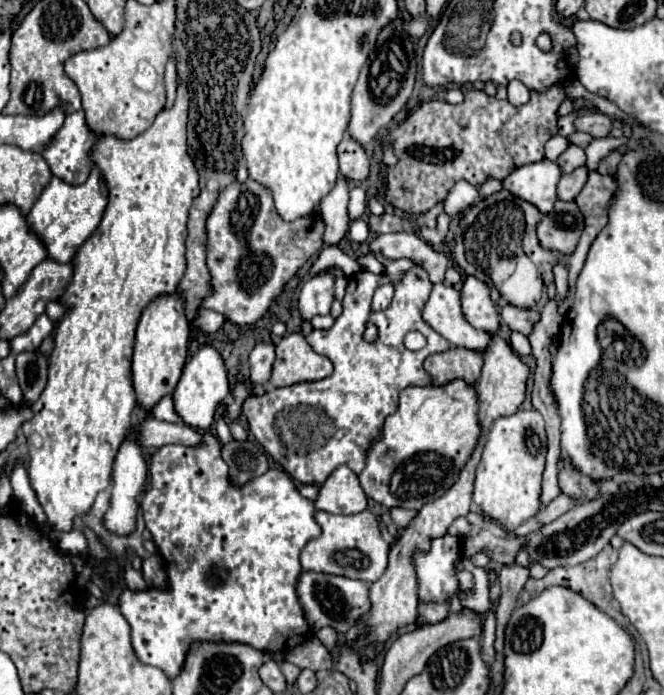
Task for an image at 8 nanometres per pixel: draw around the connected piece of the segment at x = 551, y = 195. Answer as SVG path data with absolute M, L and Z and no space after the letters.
M540 160L534 164L520 166L504 178L504 188L516 194L522 200L532 202L542 214L548 214L554 208L556 186L562 170L552 160Z

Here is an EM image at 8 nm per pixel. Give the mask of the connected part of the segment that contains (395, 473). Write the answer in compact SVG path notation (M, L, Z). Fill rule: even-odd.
M454 378L446 386L408 386L400 392L398 410L386 418L382 440L372 444L366 456L366 468L358 476L360 486L368 498L384 506L420 510L458 480L480 434L474 386L462 382L462 378Z

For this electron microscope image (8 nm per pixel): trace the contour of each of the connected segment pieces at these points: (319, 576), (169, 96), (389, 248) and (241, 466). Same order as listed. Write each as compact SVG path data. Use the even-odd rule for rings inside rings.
M302 572L298 578L298 600L304 608L306 620L312 630L320 630L322 626L332 626L336 632L346 632L354 620L364 616L370 610L368 588L360 580L352 580L346 576L322 574L322 572Z
M174 54L170 56L170 60L166 64L164 82L166 82L166 106L172 106L172 102L176 98L176 62L174 62Z
M392 232L392 234L382 234L370 244L372 252L384 254L384 258L396 260L396 258L406 258L416 264L420 264L430 280L444 282L444 272L448 270L448 258L446 254L434 250L428 242L424 242L418 234L414 232Z
M252 438L244 442L232 440L230 444L224 444L222 458L230 468L230 482L234 486L242 486L268 470L268 458L264 454L264 448Z

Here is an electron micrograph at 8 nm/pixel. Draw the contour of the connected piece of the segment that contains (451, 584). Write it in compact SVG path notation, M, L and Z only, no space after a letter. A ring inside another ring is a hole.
M446 532L444 536L432 538L430 540L430 548L424 550L414 550L412 552L412 562L414 562L414 570L416 570L416 578L418 578L418 600L420 602L446 602L448 598L452 598L458 590L458 568L456 562L462 558L462 538L456 534Z

